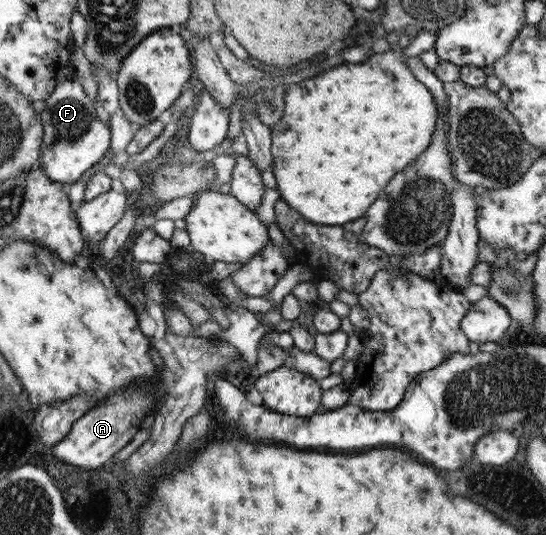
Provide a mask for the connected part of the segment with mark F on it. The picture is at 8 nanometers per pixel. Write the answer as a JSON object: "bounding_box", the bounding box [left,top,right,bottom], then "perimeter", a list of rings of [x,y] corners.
{"bounding_box":[39,75,110,184],"perimeter":[[[73,75],[68,80],[59,81],[57,89],[53,89],[51,97],[45,101],[45,107],[39,113],[42,125],[39,162],[51,181],[71,184],[106,155],[110,130],[95,113],[94,105]]]}

